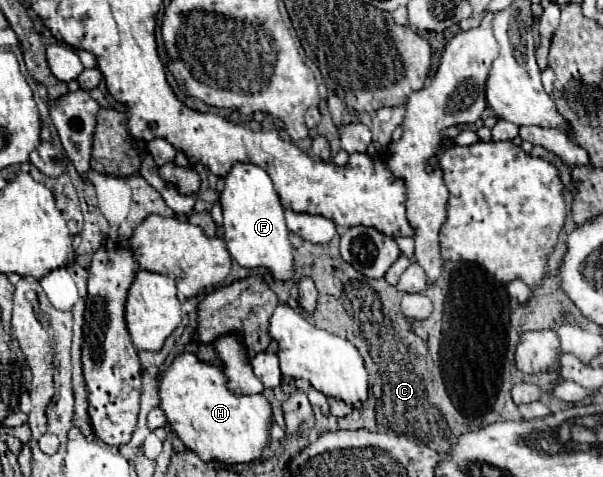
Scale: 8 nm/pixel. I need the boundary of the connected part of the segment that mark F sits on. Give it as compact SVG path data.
M238 163L232 167L228 177L224 179L224 191L220 195L220 205L224 211L224 241L230 257L244 269L266 269L274 281L290 281L294 279L294 247L288 239L288 227L284 221L284 209L274 191L274 185L268 173L252 163Z

